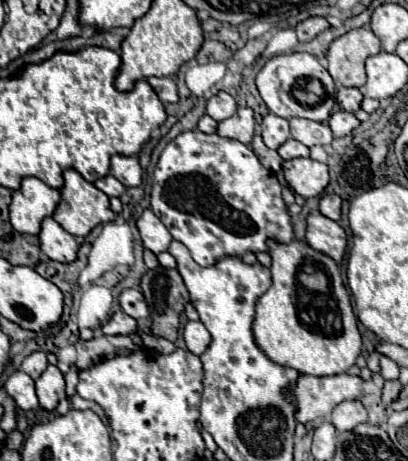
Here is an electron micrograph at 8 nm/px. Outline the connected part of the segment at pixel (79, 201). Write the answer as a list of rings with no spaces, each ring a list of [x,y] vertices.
[[[65,170],[63,178],[61,202],[53,218],[69,234],[85,238],[97,224],[115,220],[115,214],[109,208],[109,198],[105,198],[105,194],[101,194],[101,190],[87,182],[77,170]]]

